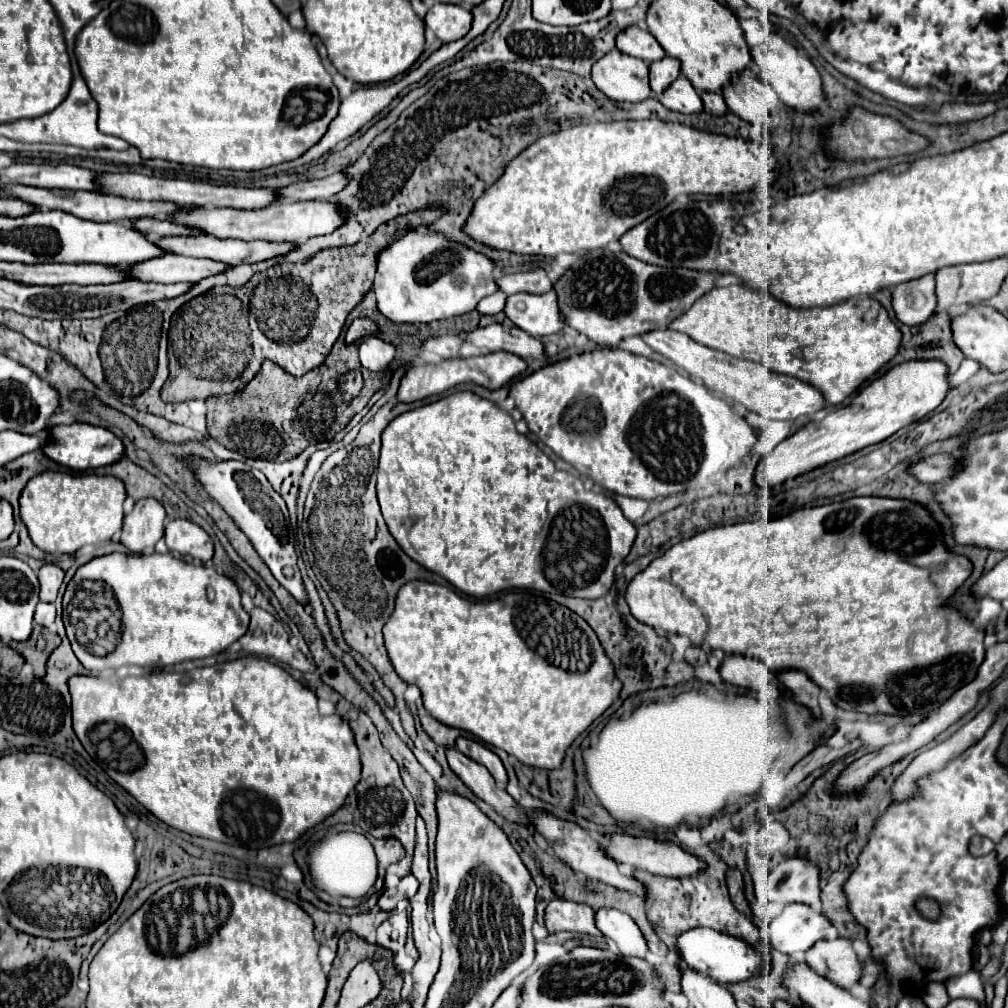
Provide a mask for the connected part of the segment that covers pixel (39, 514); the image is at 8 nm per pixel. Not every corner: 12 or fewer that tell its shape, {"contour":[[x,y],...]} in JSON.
{"contour":[[41,472],[21,520],[37,548],[73,554],[123,524],[115,476]]}

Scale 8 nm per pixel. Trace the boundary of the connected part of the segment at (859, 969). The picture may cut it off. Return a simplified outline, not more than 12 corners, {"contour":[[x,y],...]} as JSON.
{"contour":[[849,938],[819,940],[807,952],[817,974],[851,988],[863,962]]}

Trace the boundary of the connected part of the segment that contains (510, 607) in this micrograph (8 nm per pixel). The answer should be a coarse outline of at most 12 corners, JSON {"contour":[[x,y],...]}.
{"contour":[[413,580],[389,660],[521,764],[619,696],[591,626],[535,590]]}

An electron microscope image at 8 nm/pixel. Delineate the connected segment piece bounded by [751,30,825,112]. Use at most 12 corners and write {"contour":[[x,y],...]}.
{"contour":[[769,30],[751,48],[759,76],[799,112],[825,104],[817,68]]}

